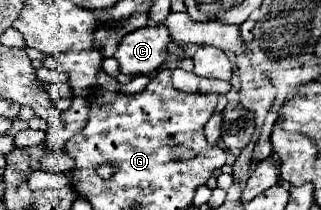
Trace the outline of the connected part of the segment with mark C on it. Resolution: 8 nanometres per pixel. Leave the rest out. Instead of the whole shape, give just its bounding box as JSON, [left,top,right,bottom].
[115,25,171,75]

